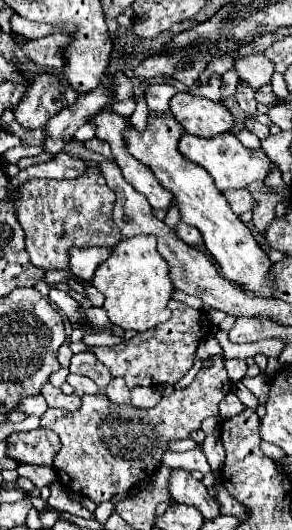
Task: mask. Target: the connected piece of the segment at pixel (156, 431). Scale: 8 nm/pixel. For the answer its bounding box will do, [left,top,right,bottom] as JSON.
[41,355,231,505]

